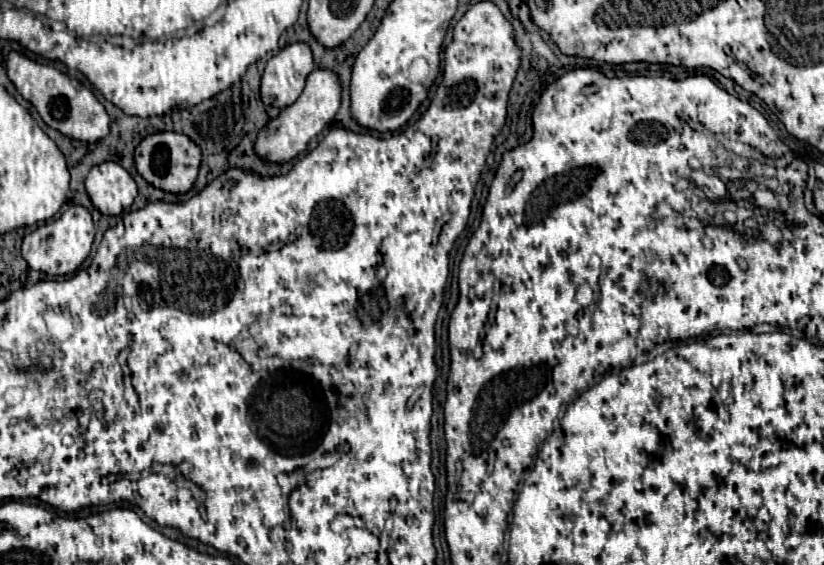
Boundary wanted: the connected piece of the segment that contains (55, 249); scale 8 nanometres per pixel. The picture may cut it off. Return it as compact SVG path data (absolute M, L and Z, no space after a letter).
M71 206L57 220L43 224L35 232L27 234L23 238L21 254L33 270L45 272L51 278L65 276L65 274L75 272L81 266L81 262L89 256L93 238L95 238L95 226L93 226L93 220L91 220L91 214L87 212L87 208Z

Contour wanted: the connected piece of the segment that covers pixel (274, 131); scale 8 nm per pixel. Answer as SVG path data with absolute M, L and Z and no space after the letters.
M313 70L307 76L307 84L303 94L297 98L295 104L281 110L277 118L265 124L265 128L257 134L255 140L255 154L265 162L279 162L285 164L293 160L297 154L305 152L311 138L323 132L323 128L333 120L335 112L341 104L341 88L337 84L337 76L329 70Z

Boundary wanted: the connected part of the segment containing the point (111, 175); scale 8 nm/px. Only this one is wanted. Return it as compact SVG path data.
M117 162L93 166L87 174L85 188L93 206L107 216L119 216L133 204L137 196L135 180Z

